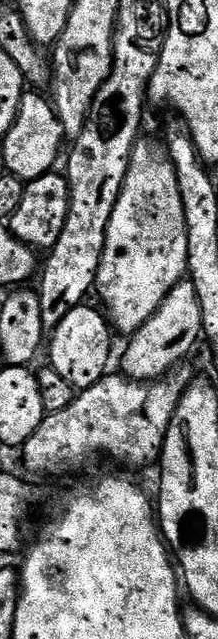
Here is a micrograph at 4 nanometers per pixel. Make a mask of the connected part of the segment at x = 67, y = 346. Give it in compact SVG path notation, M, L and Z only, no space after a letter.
M84 302L76 310L71 310L64 317L64 322L60 322L60 326L52 330L48 340L49 367L54 368L56 374L60 374L60 378L64 378L64 382L68 382L76 390L100 382L109 369L106 367L110 364L112 325L109 319L97 307L95 308L89 308L89 303Z

